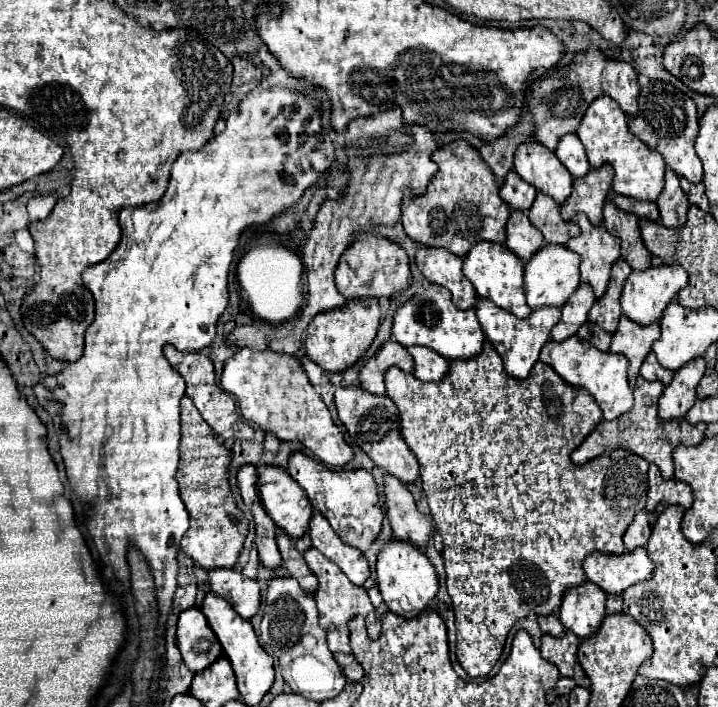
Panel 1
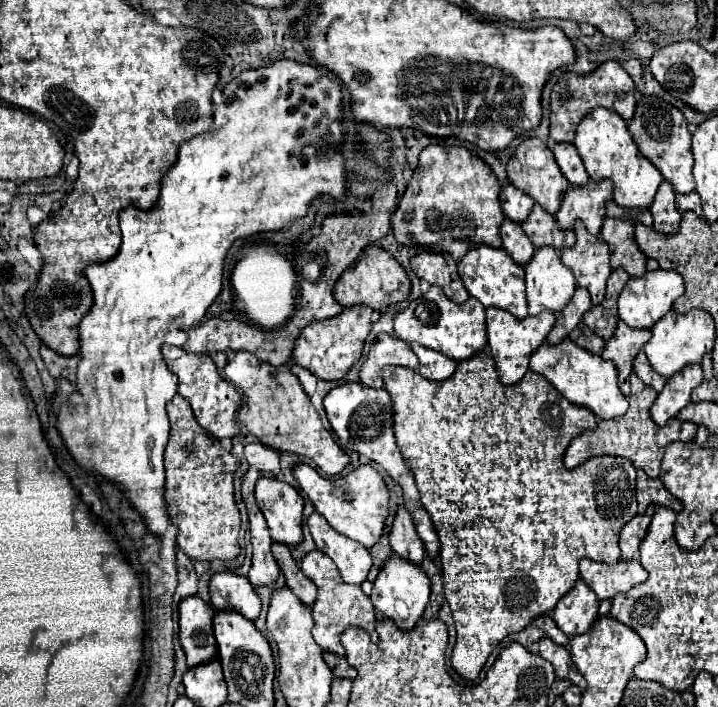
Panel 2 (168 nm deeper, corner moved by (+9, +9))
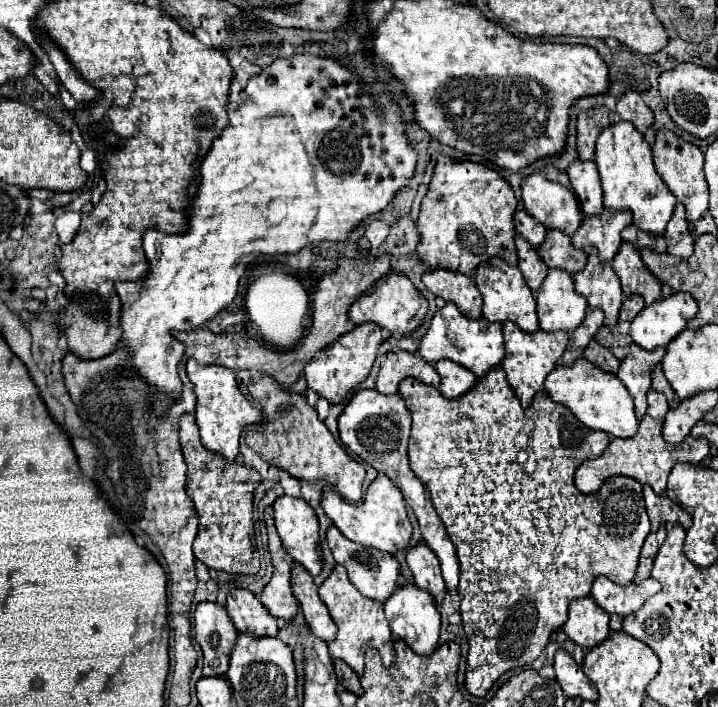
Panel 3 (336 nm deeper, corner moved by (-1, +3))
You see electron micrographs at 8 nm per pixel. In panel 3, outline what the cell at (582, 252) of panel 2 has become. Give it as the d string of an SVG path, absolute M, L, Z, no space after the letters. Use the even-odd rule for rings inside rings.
M591 252L585 268L573 274L573 282L575 290L587 298L591 308L601 308L605 312L605 324L615 324L623 304L623 290L611 264L601 262L597 254Z

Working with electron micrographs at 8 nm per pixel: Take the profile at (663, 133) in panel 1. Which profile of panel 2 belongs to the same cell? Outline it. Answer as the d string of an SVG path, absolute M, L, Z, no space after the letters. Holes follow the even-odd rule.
M639 96L635 116L629 124L629 132L637 142L641 154L649 158L649 162L663 174L663 178L673 186L677 194L689 194L695 190L695 180L691 174L693 168L691 134L687 130L685 116L675 106L653 96Z

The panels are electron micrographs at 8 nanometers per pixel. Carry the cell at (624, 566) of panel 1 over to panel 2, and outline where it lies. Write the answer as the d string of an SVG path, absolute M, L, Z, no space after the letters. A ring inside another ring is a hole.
M581 560L581 578L597 594L599 600L611 600L613 596L631 590L647 580L647 572L637 560L617 564L603 564L593 560Z

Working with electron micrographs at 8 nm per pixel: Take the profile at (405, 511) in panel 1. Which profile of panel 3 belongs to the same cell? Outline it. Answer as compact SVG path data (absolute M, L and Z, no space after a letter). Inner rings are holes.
M419 542L415 548L407 550L407 564L413 572L415 584L423 590L429 590L431 596L441 602L445 596L445 582L441 578L439 560L433 550L425 542Z

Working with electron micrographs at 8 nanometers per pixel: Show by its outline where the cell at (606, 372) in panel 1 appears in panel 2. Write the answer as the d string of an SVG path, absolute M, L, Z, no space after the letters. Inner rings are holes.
M563 340L557 346L543 344L531 356L531 370L545 376L555 386L555 390L561 396L565 396L571 404L591 410L599 420L619 418L627 410L627 398L619 390L617 370L613 368L613 362L607 362L607 360L579 348L571 340Z

